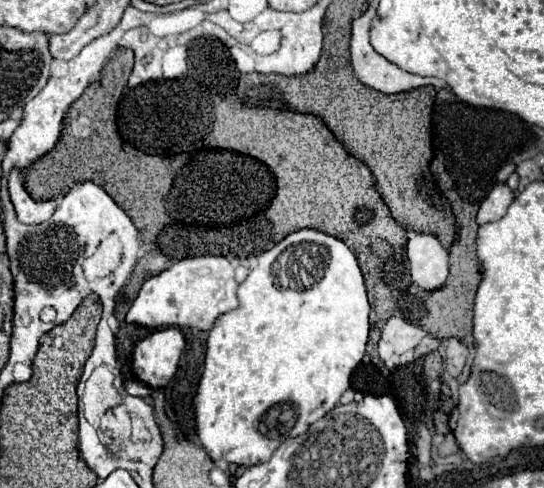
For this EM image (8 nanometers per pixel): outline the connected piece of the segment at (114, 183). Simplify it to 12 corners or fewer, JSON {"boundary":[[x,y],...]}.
{"boundary":[[116,49],[66,113],[58,145],[22,171],[34,201],[94,181],[140,231],[170,223],[170,159],[126,145]]}

